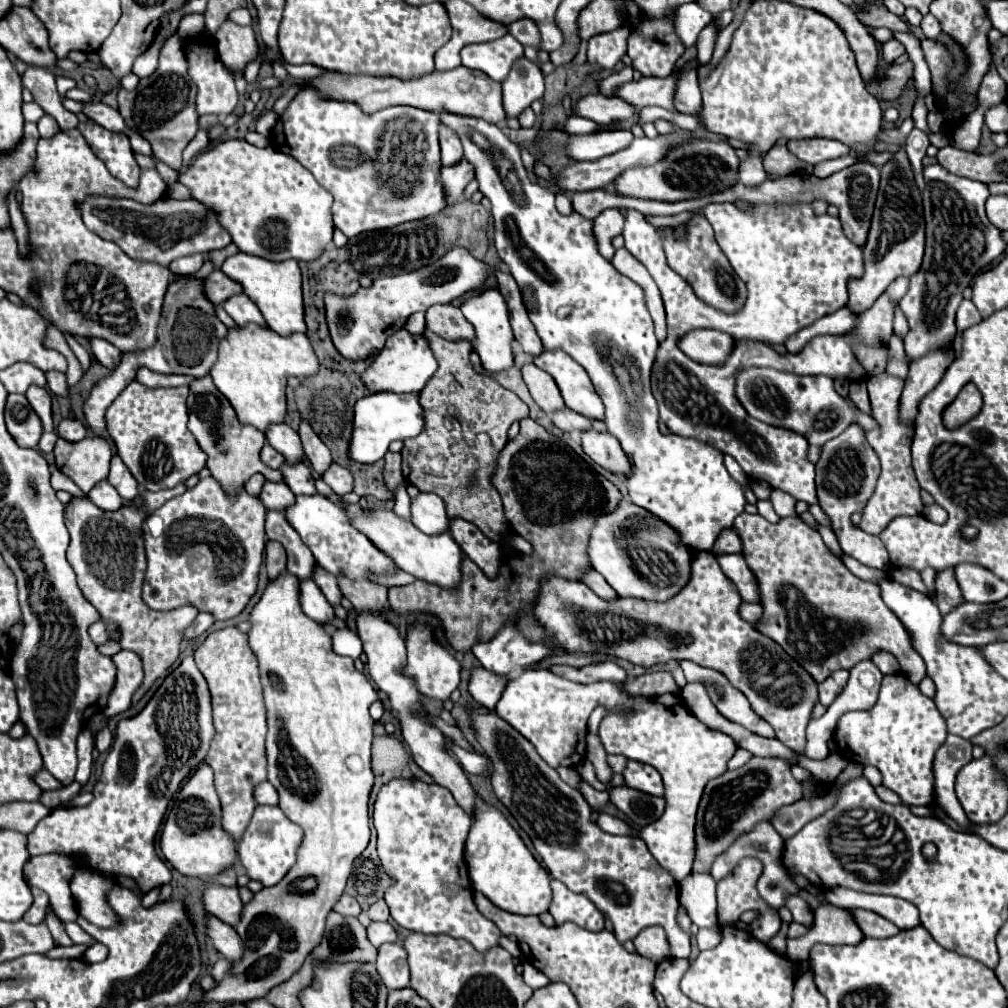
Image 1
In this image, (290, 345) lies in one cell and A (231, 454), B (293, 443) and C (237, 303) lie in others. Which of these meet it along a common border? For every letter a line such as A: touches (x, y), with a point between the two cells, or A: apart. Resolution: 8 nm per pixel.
A: touches (233, 408)
B: touches (274, 424)
C: touches (254, 324)

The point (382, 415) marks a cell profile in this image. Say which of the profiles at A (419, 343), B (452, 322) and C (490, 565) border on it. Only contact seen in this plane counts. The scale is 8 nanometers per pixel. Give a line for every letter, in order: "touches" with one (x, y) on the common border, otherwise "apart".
A: touches (393, 392)
B: apart
C: apart

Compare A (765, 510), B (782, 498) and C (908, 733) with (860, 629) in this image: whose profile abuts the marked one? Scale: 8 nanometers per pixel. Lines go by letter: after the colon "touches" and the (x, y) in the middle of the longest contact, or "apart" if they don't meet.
A: touches (768, 520)
B: touches (788, 516)
C: touches (908, 677)

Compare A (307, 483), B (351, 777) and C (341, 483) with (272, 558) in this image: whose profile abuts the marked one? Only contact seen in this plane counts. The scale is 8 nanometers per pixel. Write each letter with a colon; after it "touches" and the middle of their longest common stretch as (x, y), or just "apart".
A: apart
B: touches (277, 576)
C: apart

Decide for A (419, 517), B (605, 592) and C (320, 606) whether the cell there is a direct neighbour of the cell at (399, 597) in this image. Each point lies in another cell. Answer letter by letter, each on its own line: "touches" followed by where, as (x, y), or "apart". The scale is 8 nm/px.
A: apart
B: touches (586, 573)
C: apart

